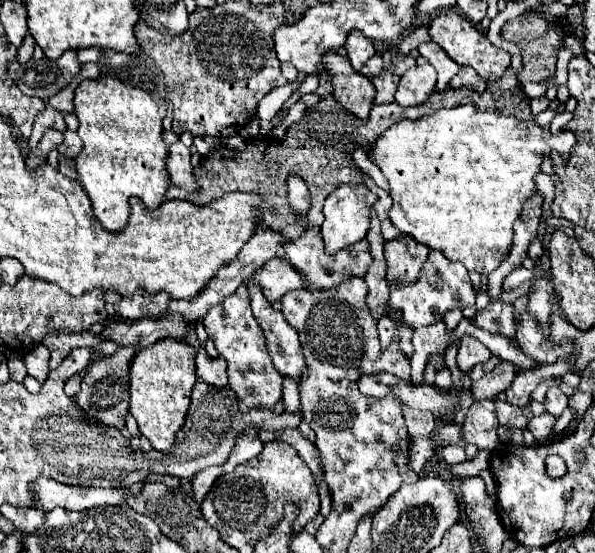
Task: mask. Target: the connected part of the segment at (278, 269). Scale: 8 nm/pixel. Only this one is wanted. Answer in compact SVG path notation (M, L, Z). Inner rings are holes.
M271 259L261 269L257 269L249 279L259 281L263 295L267 301L275 303L281 301L281 297L293 289L305 287L303 277L283 259Z

